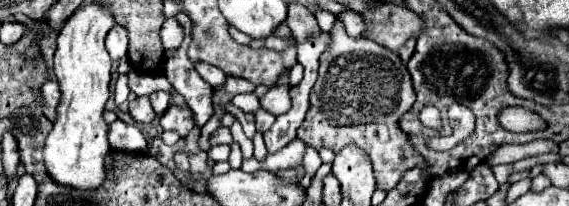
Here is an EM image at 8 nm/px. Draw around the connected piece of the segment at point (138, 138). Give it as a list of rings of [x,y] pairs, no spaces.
[[[115,120],[109,124],[109,144],[113,150],[125,152],[147,152],[147,140],[135,124]]]

